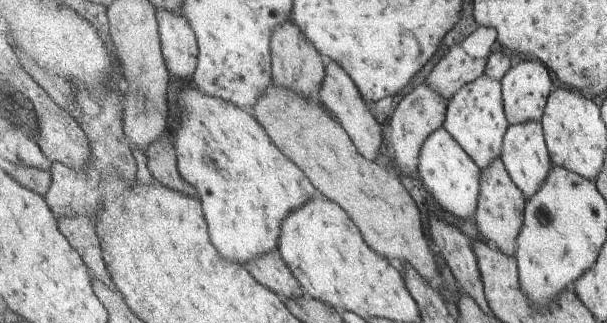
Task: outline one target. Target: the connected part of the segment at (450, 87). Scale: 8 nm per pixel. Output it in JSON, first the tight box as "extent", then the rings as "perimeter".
{"extent":[426,43,487,100],"perimeter":[[[450,43],[448,53],[433,67],[426,83],[446,100],[460,89],[480,79],[487,71],[487,60],[472,58],[459,43]]]}

